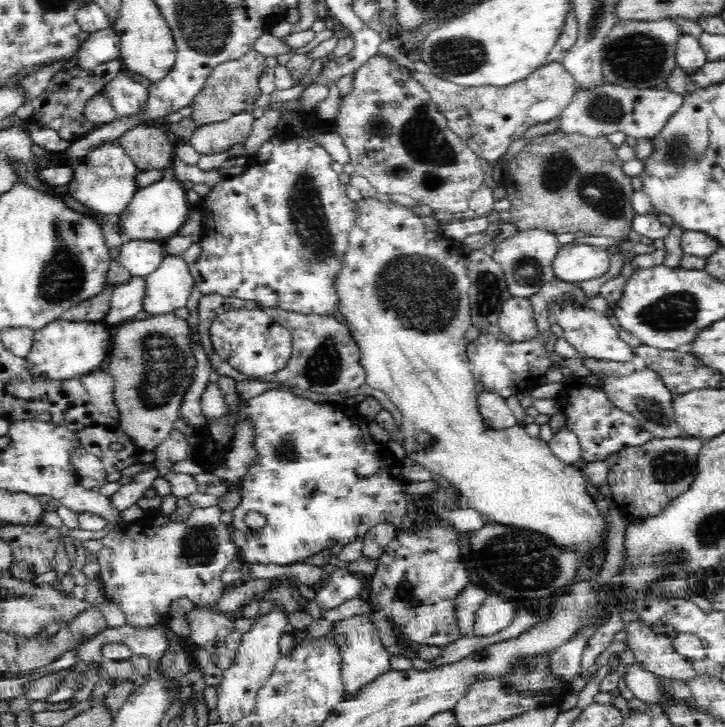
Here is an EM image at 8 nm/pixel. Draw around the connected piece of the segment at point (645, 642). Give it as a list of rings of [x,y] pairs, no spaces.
[[[625,622],[622,635],[634,653],[635,660],[646,671],[659,677],[689,679],[695,675],[691,661],[674,649],[672,638],[662,630],[656,630],[640,622]]]

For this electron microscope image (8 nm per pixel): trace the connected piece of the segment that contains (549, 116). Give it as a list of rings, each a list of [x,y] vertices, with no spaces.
[[[551,61],[537,68],[524,80],[505,87],[462,87],[447,82],[438,75],[409,70],[412,78],[420,81],[422,88],[438,104],[438,110],[447,120],[447,126],[460,140],[490,164],[495,164],[516,140],[521,139],[530,126],[550,122],[562,114],[578,88],[575,78],[561,61]]]

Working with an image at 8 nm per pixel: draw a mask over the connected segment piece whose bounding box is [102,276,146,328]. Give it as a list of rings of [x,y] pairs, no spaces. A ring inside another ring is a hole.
[[[133,276],[126,284],[115,287],[110,298],[110,310],[102,320],[108,328],[131,321],[143,310],[143,280],[146,277]]]

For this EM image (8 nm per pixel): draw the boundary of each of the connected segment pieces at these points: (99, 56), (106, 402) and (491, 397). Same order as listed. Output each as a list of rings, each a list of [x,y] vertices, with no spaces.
[[[105,28],[90,34],[80,45],[77,66],[94,68],[99,64],[120,58],[121,44],[115,29]]]
[[[94,370],[88,376],[80,376],[84,389],[90,395],[91,404],[103,414],[119,419],[118,408],[115,407],[114,380],[104,370]]]
[[[490,390],[483,391],[477,396],[479,414],[490,426],[490,429],[508,429],[517,425],[514,414],[508,408],[506,398]]]

